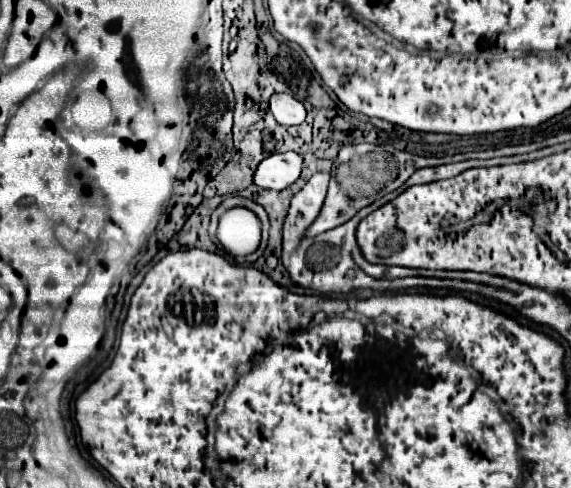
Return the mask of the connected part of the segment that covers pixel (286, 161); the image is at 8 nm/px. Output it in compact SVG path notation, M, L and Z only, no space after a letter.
M295 152L271 154L259 162L253 174L253 184L267 190L283 190L299 178L301 164L303 158Z

